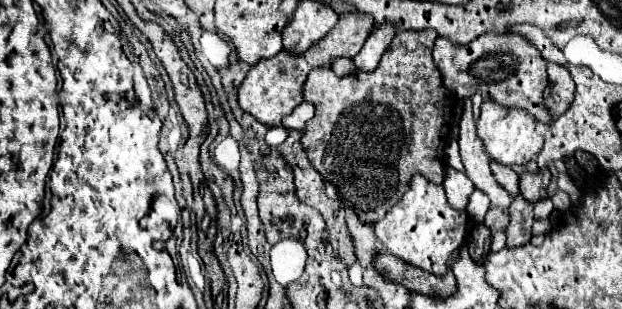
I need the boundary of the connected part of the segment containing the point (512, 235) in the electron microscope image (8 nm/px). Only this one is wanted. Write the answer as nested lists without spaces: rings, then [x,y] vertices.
[[[518,195],[512,201],[508,215],[510,215],[510,225],[506,229],[506,247],[514,249],[526,245],[532,237],[532,223],[534,223],[532,207],[528,207],[528,203],[524,203],[524,197]]]

